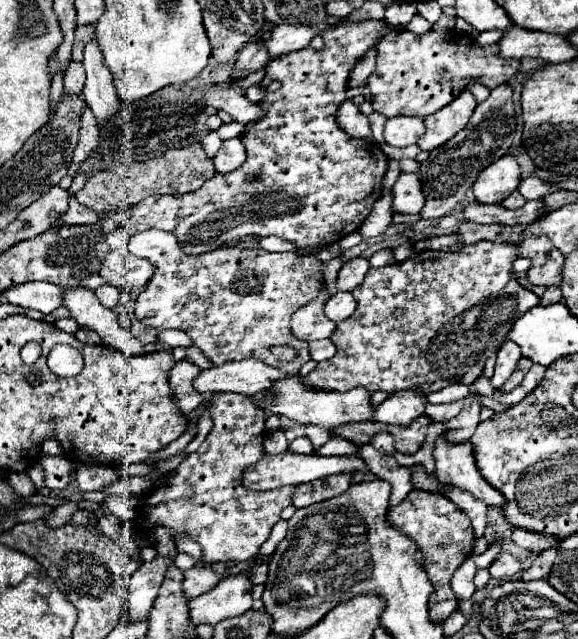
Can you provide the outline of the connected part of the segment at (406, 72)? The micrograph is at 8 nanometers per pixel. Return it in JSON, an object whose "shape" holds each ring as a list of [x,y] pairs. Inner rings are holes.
{"shape":[[[401,27],[393,29],[389,35],[385,35],[385,39],[377,47],[377,65],[369,77],[373,109],[385,117],[395,117],[395,115],[427,117],[427,115],[443,109],[445,105],[449,105],[471,83],[481,83],[489,89],[495,89],[501,83],[509,81],[521,65],[519,59],[499,57],[497,49],[499,49],[497,43],[481,47],[477,43],[477,39],[473,39],[469,35],[467,37],[459,35],[457,31],[429,31],[421,37],[417,37],[415,33],[411,33],[407,29],[401,29]]]}

